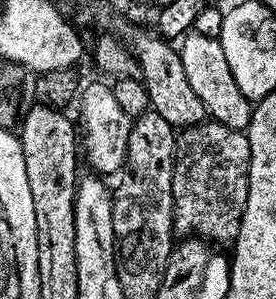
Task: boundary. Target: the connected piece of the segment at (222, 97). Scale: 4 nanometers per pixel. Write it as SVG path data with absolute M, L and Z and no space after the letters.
M189 31L178 46L181 63L188 84L195 89L205 113L216 122L233 130L245 131L250 126L253 103L242 94L236 79L228 66L226 55L218 38L204 36L202 33Z

